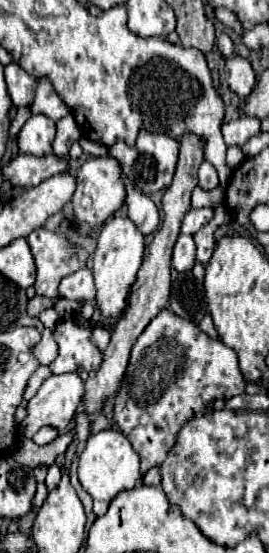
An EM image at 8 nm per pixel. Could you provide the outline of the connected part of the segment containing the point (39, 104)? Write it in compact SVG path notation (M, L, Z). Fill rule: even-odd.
M48 77L38 79L36 97L34 97L34 103L30 105L30 109L32 109L32 113L44 113L46 117L50 117L55 122L70 113L70 109L64 105L64 101L58 97L58 93L54 93L54 87L50 85Z

